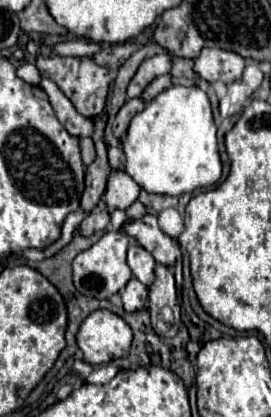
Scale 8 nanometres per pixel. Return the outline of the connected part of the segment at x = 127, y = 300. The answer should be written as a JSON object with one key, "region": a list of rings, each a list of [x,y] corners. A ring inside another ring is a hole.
{"region":[[[133,277],[125,285],[125,289],[121,291],[121,301],[123,301],[123,309],[125,311],[139,311],[139,309],[143,309],[145,301],[147,301],[147,287]]]}

